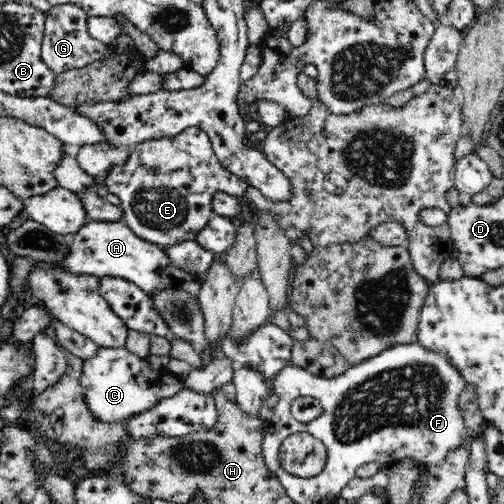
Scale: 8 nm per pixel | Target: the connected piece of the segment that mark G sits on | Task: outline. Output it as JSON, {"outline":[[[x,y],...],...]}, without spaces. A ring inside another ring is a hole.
{"outline":[[[58,4],[46,12],[41,57],[45,65],[55,74],[62,74],[65,70],[92,64],[92,62],[100,60],[102,55],[109,50],[109,46],[89,35],[87,31],[88,17],[82,8],[74,4]]]}

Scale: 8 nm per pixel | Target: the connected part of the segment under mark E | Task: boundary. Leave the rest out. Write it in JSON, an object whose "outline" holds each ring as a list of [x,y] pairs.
{"outline":[[[198,126],[170,138],[133,145],[124,164],[111,167],[102,183],[120,198],[122,220],[132,232],[160,247],[194,240],[214,215],[212,196],[216,192],[245,199],[250,187],[246,180],[222,166],[208,133]]]}

